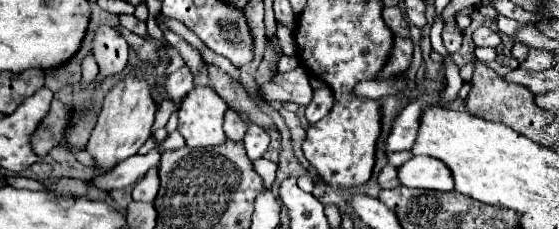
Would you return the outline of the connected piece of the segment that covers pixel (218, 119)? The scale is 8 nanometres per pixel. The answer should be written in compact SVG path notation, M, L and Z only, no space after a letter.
M211 88L191 90L179 108L179 132L189 148L219 146L227 140L223 116L227 104Z

